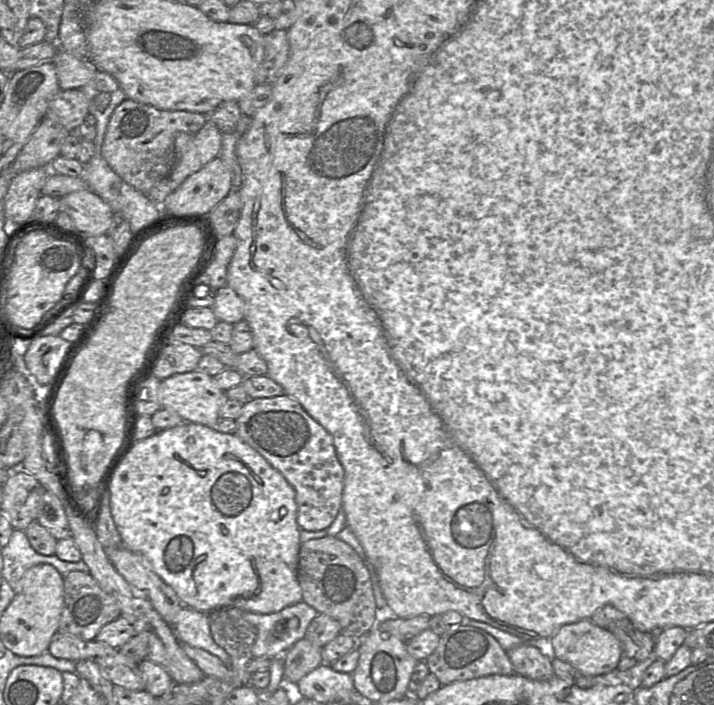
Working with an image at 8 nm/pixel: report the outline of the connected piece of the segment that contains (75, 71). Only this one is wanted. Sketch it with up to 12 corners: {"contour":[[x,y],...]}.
{"contour":[[59,48],[51,61],[62,90],[81,89],[99,72]]}

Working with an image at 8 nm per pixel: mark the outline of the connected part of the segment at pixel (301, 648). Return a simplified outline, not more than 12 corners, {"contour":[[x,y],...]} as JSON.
{"contour":[[300,639],[284,653],[284,684],[322,663],[322,647]]}

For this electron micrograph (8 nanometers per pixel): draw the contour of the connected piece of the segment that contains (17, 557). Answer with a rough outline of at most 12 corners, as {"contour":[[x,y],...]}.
{"contour":[[13,530],[2,547],[2,578],[22,590],[25,572],[50,564],[62,576],[89,573],[87,564],[36,552],[25,531]]}

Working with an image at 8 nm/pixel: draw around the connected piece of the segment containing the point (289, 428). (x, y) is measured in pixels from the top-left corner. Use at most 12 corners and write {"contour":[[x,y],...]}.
{"contour":[[284,394],[250,399],[237,436],[296,491],[297,524],[342,508],[332,436]]}

